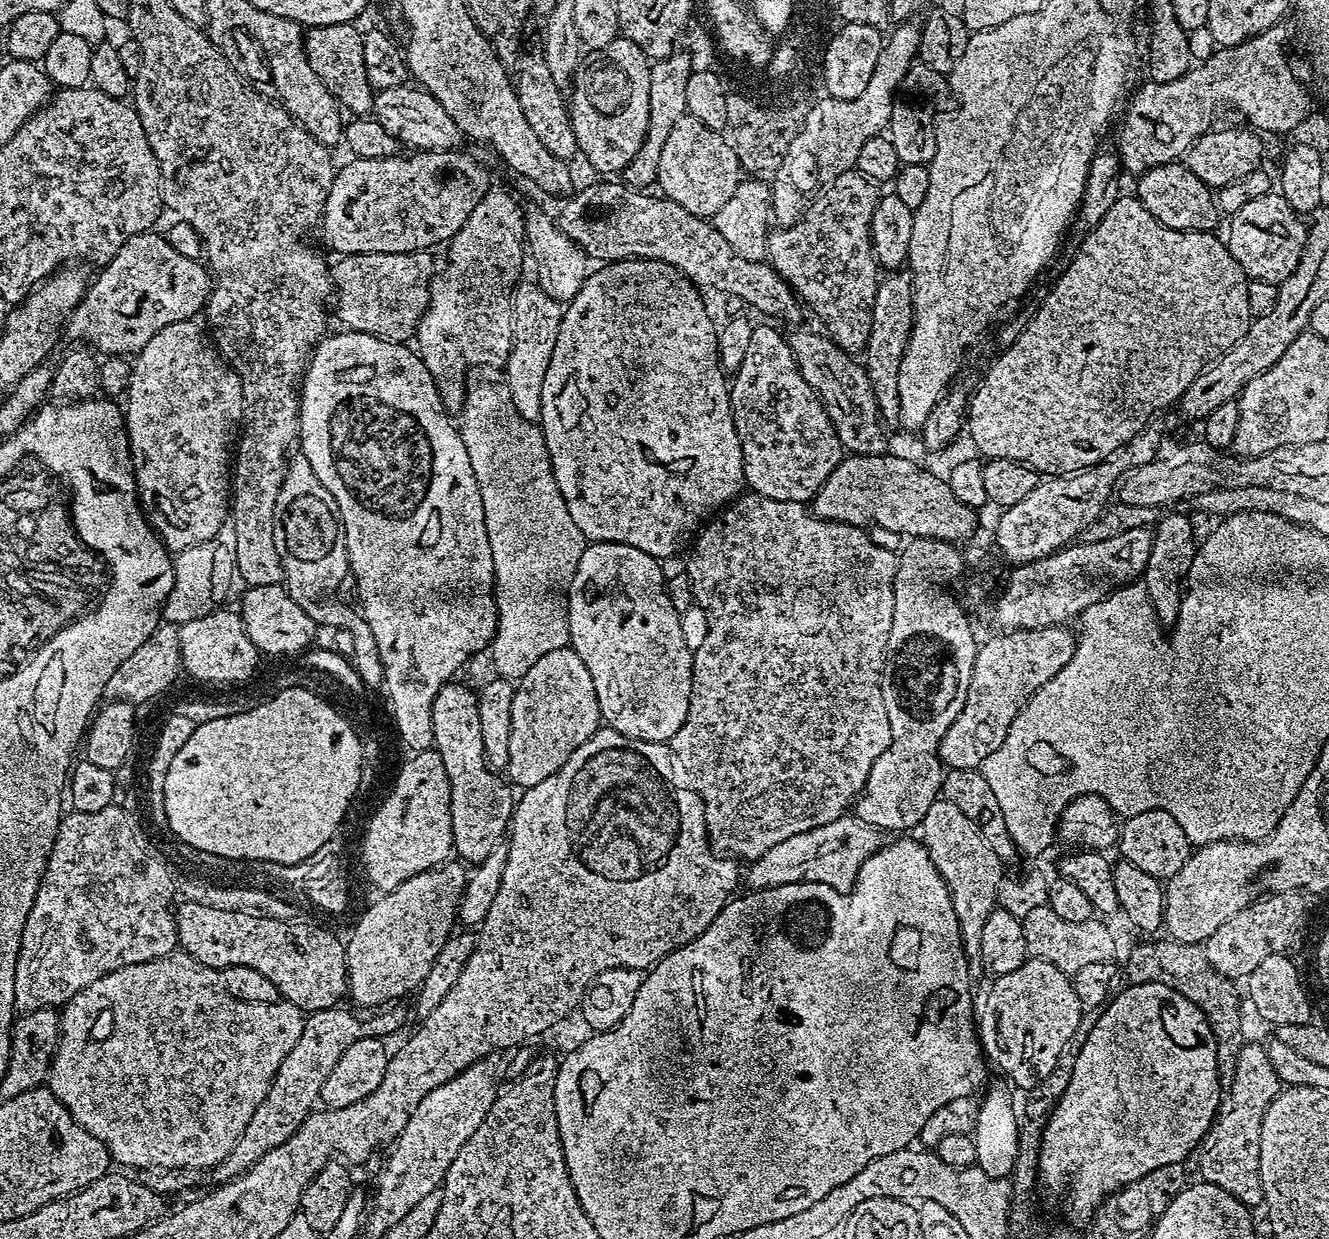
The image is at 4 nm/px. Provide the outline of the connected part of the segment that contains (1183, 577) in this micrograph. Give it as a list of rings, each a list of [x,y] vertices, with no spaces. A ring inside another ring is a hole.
[[[1180,510],[1169,511],[1156,523],[1152,532],[1150,558],[1146,562],[1146,570],[1142,577],[1144,592],[1152,603],[1153,614],[1151,615],[1157,625],[1175,625],[1180,613],[1180,598],[1186,587],[1188,571],[1194,562],[1198,547],[1198,535],[1196,536],[1195,530],[1192,529],[1193,517],[1188,514],[1183,516],[1182,513],[1176,511]]]

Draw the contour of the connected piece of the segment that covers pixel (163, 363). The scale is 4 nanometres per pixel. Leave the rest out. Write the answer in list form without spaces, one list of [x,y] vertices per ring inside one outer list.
[[[195,319],[174,322],[170,326],[158,330],[158,334],[154,334],[154,338],[150,338],[150,342],[146,342],[146,346],[142,346],[142,350],[136,353],[131,361],[132,373],[128,379],[128,391],[126,393],[128,405],[125,403],[122,408],[124,427],[128,430],[128,449],[132,452],[132,474],[136,477],[136,495],[140,507],[148,523],[152,525],[153,532],[160,537],[160,543],[172,554],[182,553],[190,546],[214,538],[214,534],[218,534],[218,530],[222,530],[222,526],[229,519],[234,445],[237,443],[238,433],[244,418],[242,382],[239,380],[238,374],[220,355],[220,351],[211,341],[209,333],[201,325],[200,329],[196,323]]]

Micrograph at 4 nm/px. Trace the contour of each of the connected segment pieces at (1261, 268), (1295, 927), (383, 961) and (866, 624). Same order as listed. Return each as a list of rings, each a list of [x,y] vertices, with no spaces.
[[[1279,191],[1267,192],[1262,198],[1254,198],[1242,206],[1242,210],[1231,213],[1226,243],[1234,262],[1242,266],[1249,281],[1261,280],[1279,286],[1298,266],[1302,250],[1306,246],[1308,224],[1301,213],[1296,212]]]
[[[1299,890],[1272,892],[1265,900],[1253,899],[1238,914],[1226,918],[1214,934],[1203,943],[1210,965],[1218,974],[1233,981],[1247,978],[1270,954],[1285,954],[1288,947],[1300,936],[1308,920],[1308,904],[1305,893]]]
[[[445,862],[438,868],[418,874],[406,882],[402,882],[393,892],[385,892],[360,916],[352,937],[347,937],[346,951],[348,953],[348,992],[350,1000],[361,1004],[368,1010],[377,1006],[396,1002],[399,996],[415,993],[434,965],[434,960],[448,937],[457,927],[457,912],[460,898],[467,885],[468,877],[463,863]]]
[[[754,491],[737,496],[723,511],[713,515],[701,527],[687,556],[686,571],[692,583],[694,600],[702,611],[708,613],[709,629],[702,646],[692,653],[690,710],[686,710],[686,722],[682,722],[678,734],[672,736],[670,751],[679,771],[681,768],[688,775],[687,783],[692,791],[702,798],[708,839],[713,849],[717,853],[751,862],[766,854],[770,846],[778,846],[778,842],[786,842],[786,838],[794,838],[794,834],[806,834],[806,830],[826,826],[845,815],[864,791],[866,778],[870,778],[870,768],[890,746],[890,717],[882,702],[880,685],[884,658],[864,658],[864,632],[880,630],[880,626],[894,618],[892,587],[898,556],[895,551],[876,546],[863,527],[826,520],[816,515],[807,503],[775,501]]]

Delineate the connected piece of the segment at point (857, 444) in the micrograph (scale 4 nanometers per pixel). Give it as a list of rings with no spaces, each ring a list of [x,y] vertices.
[[[798,330],[789,333],[787,337],[804,380],[821,399],[847,453],[859,456],[883,455],[887,451],[886,436],[882,428],[884,424],[880,419],[867,369],[849,353],[841,350],[826,334],[817,332]]]

